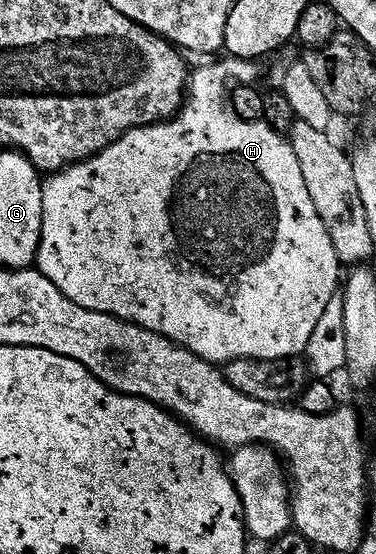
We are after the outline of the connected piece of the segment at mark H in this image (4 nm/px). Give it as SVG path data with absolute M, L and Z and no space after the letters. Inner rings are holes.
M222 58L190 72L185 102L170 119L147 123L144 127L130 127L122 137L114 139L96 155L90 155L79 163L68 163L63 170L48 174L42 180L41 237L34 266L49 277L49 281L53 281L53 285L57 285L57 289L69 297L69 301L85 309L128 319L139 327L188 347L194 355L210 359L216 365L222 365L229 359L278 361L298 356L306 348L313 325L317 325L321 313L325 313L325 305L329 305L340 286L341 264L337 253L333 253L333 241L329 241L325 225L321 225L321 217L317 217L317 209L313 209L309 189L305 189L305 181L301 177L301 165L297 165L290 142L284 136L282 139L267 121L245 121L233 113L231 91L240 83L254 84L255 78L261 75L260 64L253 59Z

